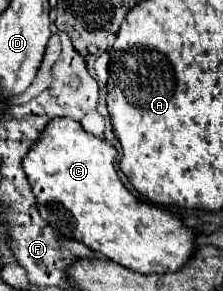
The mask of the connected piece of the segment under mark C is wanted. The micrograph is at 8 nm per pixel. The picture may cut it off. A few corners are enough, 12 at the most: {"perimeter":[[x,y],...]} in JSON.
{"perimeter":[[52,120],[22,162],[40,216],[134,272],[194,230],[132,196],[112,144]]}

